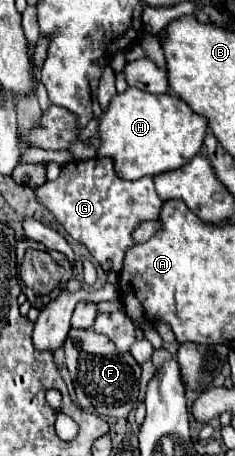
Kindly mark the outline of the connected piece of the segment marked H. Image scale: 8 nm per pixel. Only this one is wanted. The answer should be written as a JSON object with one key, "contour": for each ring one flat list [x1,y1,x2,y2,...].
{"contour":[[127,87,123,95,113,97,107,113,103,113,99,121,99,137,103,143,97,157,111,159,115,173,119,173,121,179,139,179,143,175,155,177,187,165,203,147,207,129,209,121,193,113,179,97,171,93,151,95,141,89]]}

